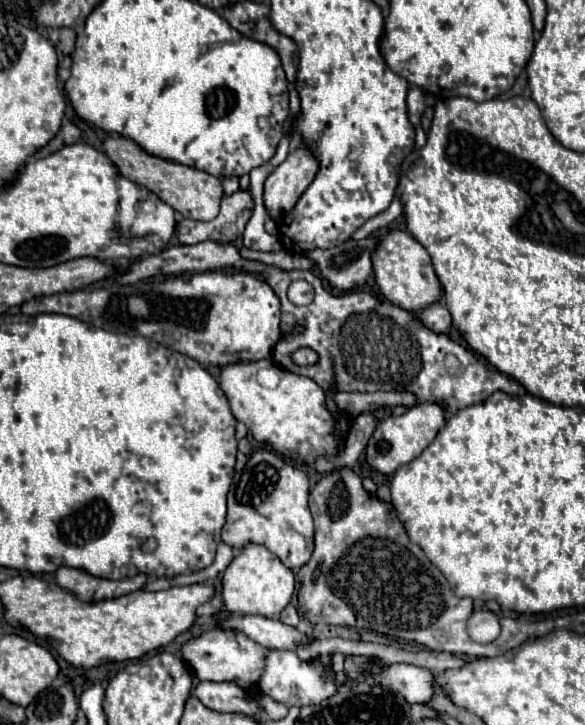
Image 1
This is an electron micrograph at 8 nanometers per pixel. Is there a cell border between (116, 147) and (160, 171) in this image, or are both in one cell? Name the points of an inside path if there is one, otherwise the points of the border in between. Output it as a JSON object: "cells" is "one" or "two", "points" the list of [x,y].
{"cells":"one","points":[[140,165]]}

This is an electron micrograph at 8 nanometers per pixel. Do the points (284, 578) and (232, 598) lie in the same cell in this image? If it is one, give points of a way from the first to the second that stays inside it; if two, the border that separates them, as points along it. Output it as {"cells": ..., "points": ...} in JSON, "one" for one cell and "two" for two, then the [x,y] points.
{"cells":"one","points":[[280,572]]}

